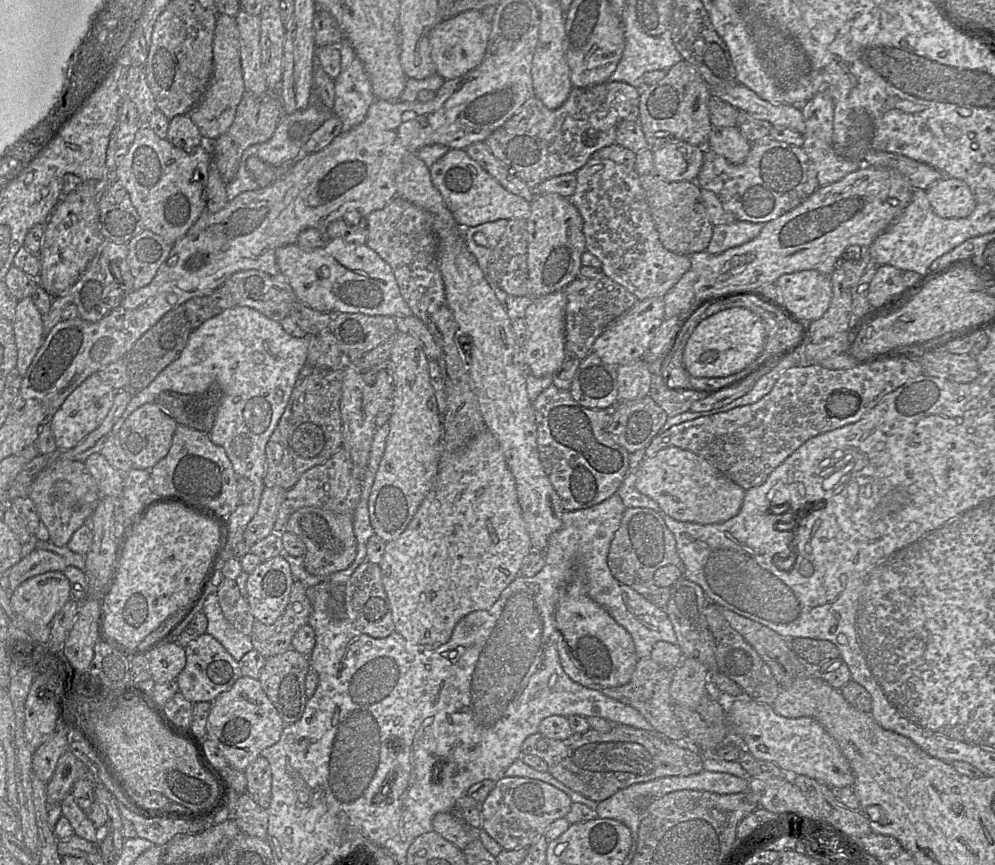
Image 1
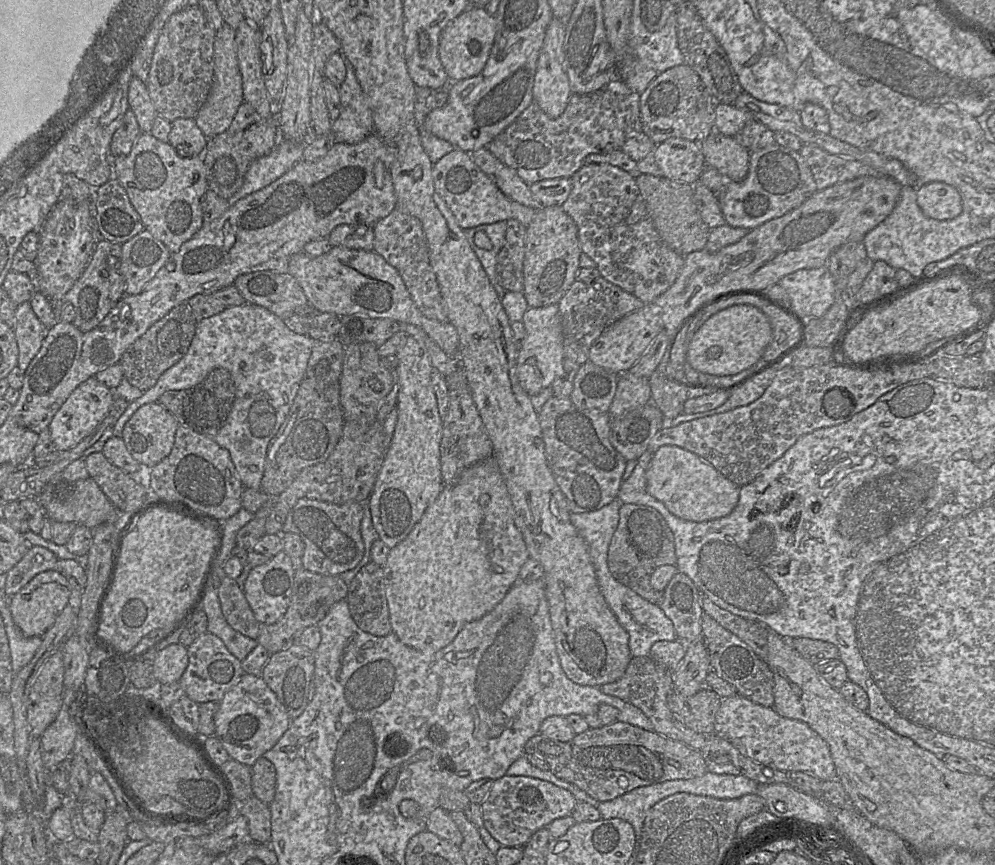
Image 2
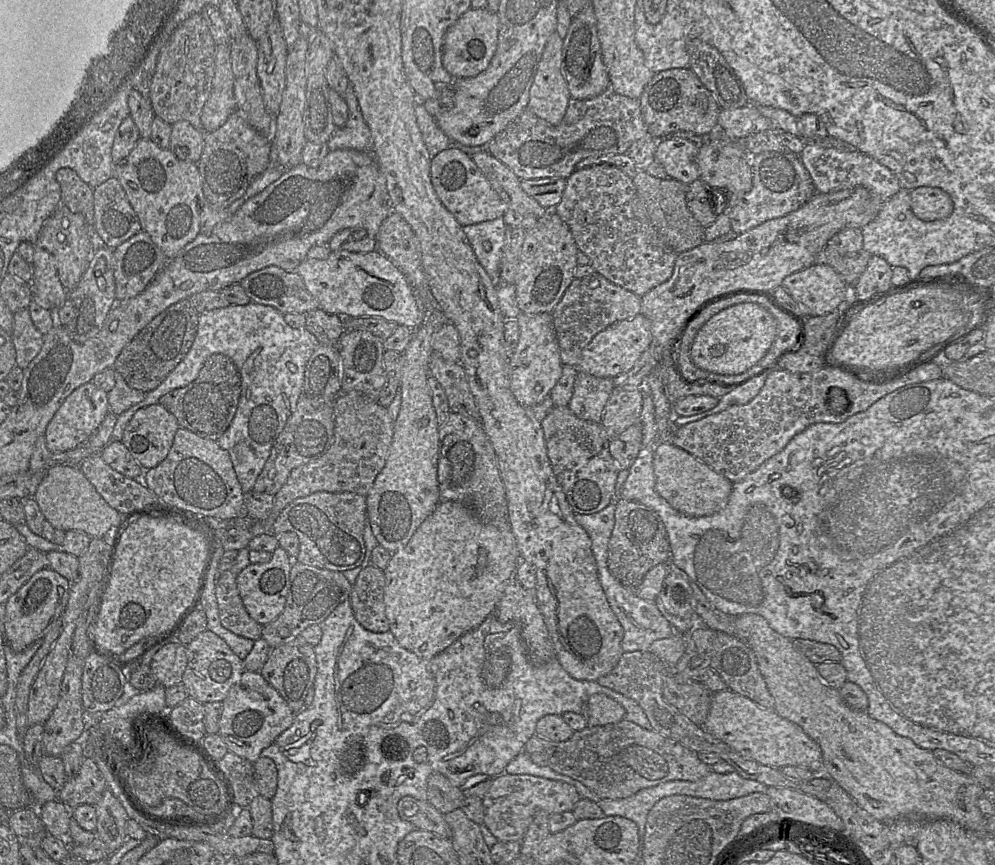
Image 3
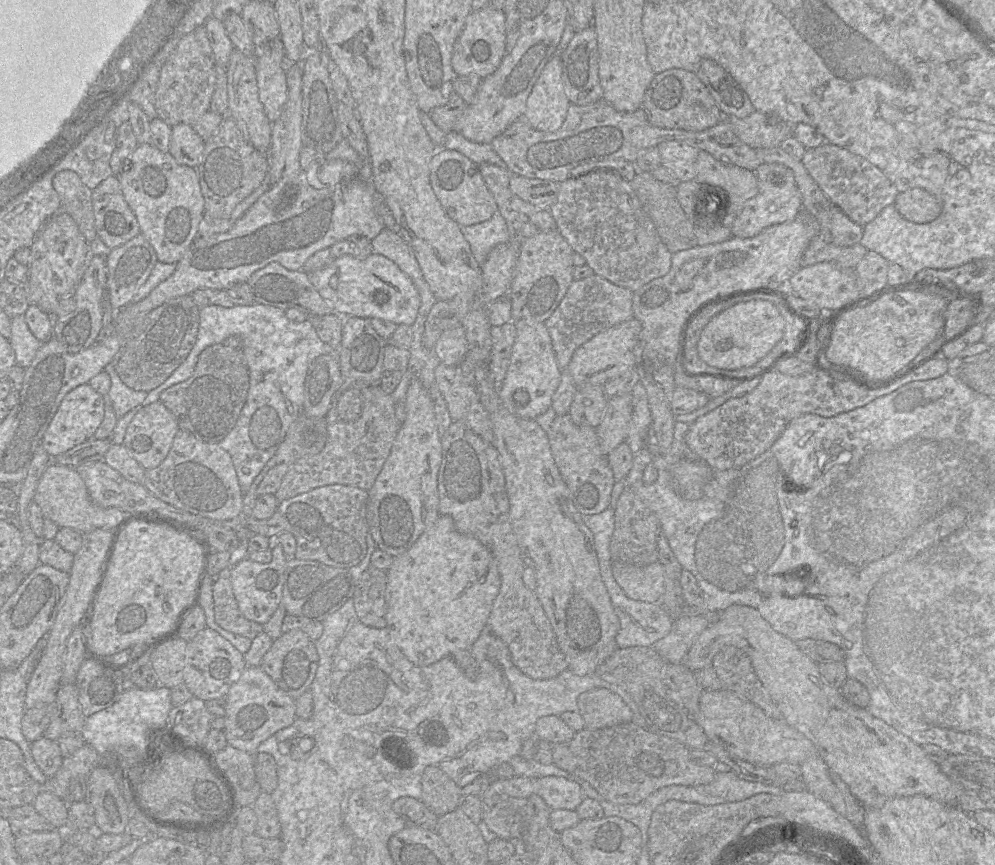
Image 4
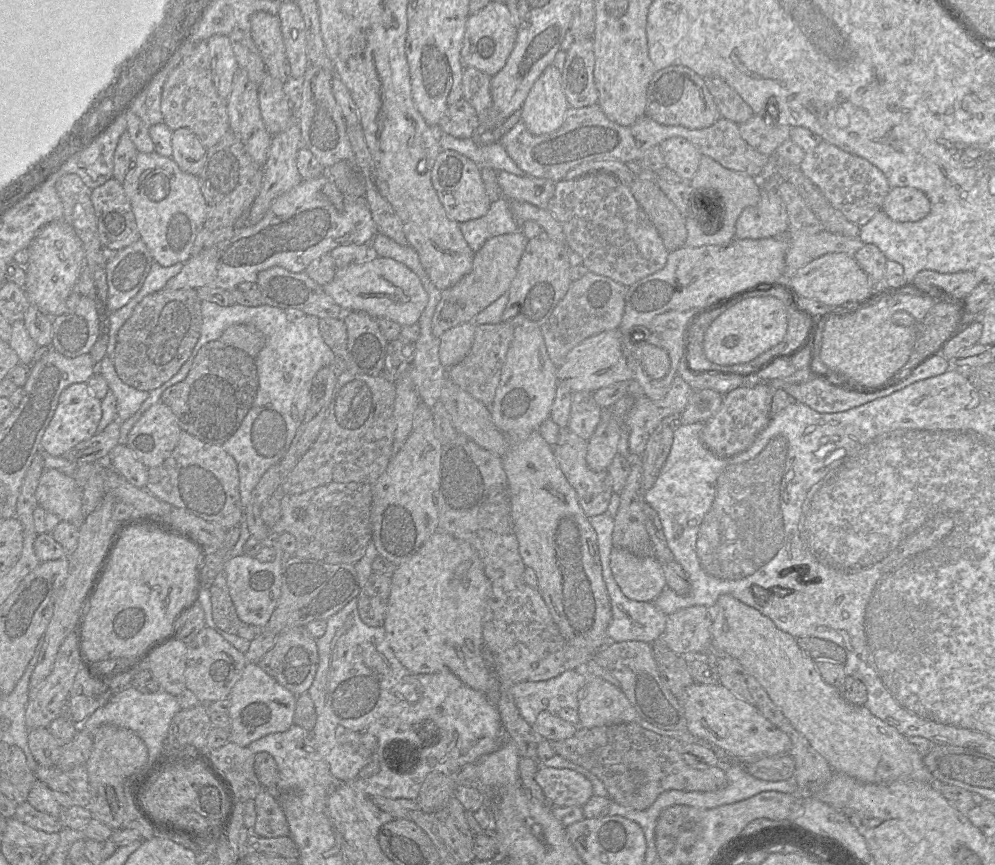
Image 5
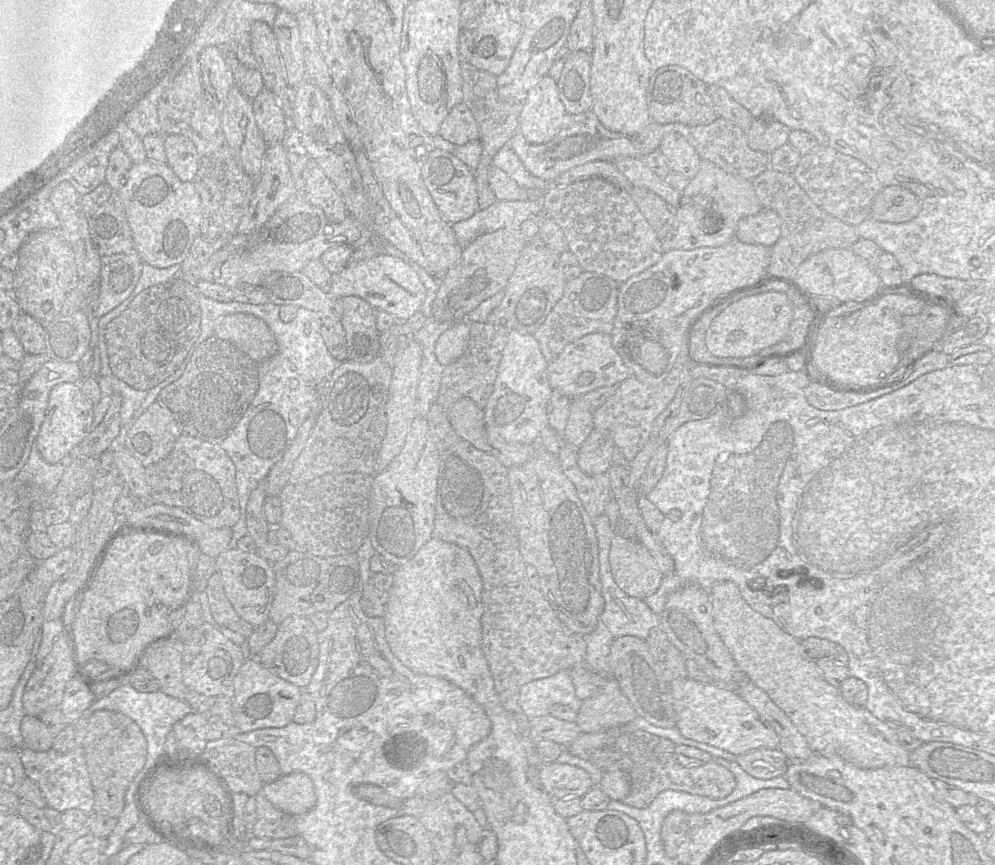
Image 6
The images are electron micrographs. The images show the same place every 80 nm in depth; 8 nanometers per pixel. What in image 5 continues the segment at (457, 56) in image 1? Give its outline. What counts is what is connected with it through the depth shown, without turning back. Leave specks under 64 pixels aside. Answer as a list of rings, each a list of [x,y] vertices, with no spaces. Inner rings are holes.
[[[491,1],[485,8],[468,17],[461,49],[463,65],[465,68],[476,68],[492,77],[505,66],[516,39],[517,29],[507,5]]]

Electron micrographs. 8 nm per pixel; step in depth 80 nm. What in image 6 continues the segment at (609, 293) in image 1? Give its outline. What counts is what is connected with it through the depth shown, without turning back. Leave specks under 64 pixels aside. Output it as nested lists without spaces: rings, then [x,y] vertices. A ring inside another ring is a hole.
[[[586,271],[566,283],[563,297],[533,334],[548,363],[554,361],[566,345],[586,335],[594,333],[611,335],[617,315],[619,287],[617,281],[603,274]]]

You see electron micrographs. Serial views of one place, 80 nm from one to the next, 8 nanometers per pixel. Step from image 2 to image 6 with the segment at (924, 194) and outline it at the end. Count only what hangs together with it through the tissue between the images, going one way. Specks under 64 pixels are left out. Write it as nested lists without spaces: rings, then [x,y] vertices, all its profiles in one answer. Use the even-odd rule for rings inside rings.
[[[899,185],[884,186],[875,196],[870,217],[888,223],[904,223],[921,211],[920,200],[909,189]]]

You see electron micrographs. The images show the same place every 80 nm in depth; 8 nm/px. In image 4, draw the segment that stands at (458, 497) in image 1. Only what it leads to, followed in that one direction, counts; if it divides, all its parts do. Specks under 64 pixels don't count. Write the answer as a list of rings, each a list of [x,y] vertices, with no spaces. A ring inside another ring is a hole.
[[[440,515],[408,551],[393,557],[387,571],[386,627],[396,645],[414,665],[429,666],[445,657],[452,657],[468,677],[476,677],[477,664],[471,647],[488,626],[500,587],[501,576],[489,548],[478,539],[459,532],[449,515]]]

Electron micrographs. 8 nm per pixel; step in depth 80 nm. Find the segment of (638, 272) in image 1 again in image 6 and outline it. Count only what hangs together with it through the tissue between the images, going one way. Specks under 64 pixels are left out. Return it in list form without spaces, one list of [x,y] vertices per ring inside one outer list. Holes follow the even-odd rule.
[[[591,177],[568,186],[550,184],[543,197],[544,214],[553,219],[564,231],[570,252],[578,259],[584,272],[603,274],[619,284],[656,264],[664,254],[662,241],[646,220],[629,193],[613,183]]]

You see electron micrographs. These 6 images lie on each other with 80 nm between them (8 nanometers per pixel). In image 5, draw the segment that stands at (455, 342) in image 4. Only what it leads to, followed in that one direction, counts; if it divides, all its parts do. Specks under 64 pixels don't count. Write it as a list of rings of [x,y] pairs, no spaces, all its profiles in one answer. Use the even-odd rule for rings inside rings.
[[[474,322],[463,323],[439,337],[439,359],[446,369],[461,362],[469,353],[475,339],[476,326]]]

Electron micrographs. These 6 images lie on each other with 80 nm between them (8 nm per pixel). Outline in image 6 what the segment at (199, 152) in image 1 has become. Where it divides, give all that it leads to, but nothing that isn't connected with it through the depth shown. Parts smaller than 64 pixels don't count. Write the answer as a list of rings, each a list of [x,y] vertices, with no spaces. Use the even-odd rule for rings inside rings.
[[[146,159],[132,166],[127,174],[126,184],[118,192],[132,230],[134,247],[143,261],[159,268],[181,264],[187,258],[195,239],[200,235],[203,208],[195,184],[182,181],[167,163]]]

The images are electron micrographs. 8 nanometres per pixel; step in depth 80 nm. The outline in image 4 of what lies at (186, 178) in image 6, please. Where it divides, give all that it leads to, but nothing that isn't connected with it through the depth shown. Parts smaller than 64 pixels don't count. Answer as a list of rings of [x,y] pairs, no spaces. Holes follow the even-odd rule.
[[[187,124],[172,127],[169,153],[181,165],[196,168],[202,158],[205,141]]]

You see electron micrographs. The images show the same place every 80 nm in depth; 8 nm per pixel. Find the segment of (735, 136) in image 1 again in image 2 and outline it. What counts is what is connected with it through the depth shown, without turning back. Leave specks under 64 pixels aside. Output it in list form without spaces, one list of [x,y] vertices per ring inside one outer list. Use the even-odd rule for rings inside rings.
[[[713,129],[700,143],[705,167],[717,169],[733,181],[742,181],[749,168],[750,151],[738,137],[723,135]]]

